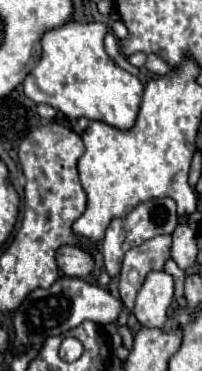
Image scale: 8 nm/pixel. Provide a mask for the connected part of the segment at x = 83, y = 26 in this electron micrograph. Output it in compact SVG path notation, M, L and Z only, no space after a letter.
M76 20L46 30L40 40L42 56L22 82L24 94L36 104L48 104L60 110L70 120L84 116L88 120L106 122L120 130L130 128L140 108L142 82L130 72L116 66L112 58L106 54L106 32L108 30L102 22Z

